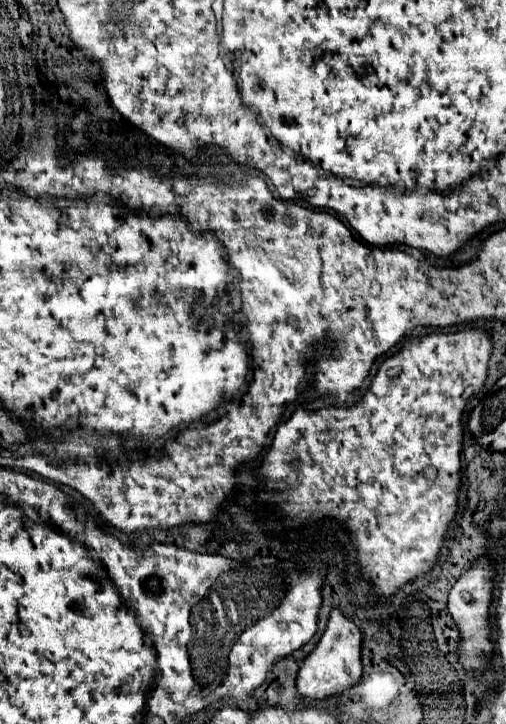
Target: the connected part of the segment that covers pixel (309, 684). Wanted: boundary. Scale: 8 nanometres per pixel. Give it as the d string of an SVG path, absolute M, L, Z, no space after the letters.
M332 609L328 627L320 637L314 651L304 659L298 671L298 693L308 699L324 699L336 693L342 693L350 685L354 685L362 675L362 631L352 619L348 619L340 609Z

